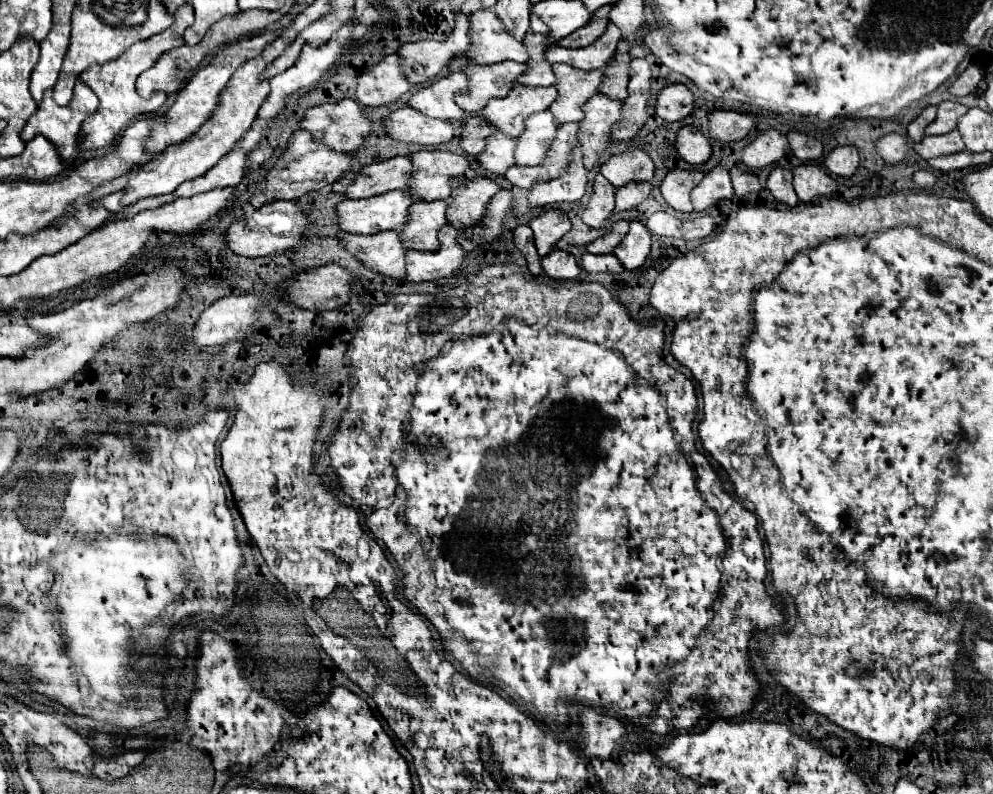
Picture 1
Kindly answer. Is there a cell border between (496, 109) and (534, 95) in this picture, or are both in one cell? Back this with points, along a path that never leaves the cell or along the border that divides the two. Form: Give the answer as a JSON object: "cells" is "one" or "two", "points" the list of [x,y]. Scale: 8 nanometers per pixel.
{"cells":"one","points":[[514,111]]}

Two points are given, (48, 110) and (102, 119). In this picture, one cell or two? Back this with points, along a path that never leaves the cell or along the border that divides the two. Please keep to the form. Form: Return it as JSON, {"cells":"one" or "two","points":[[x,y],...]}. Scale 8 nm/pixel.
{"cells":"two","points":[[78,143],[78,135],[83,122],[89,116],[95,114],[99,107],[99,99],[91,90]]}

